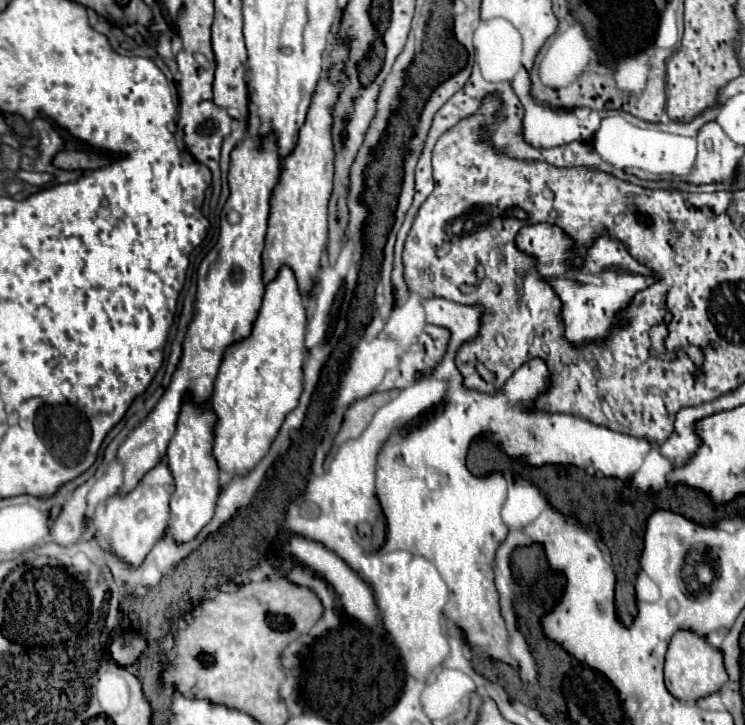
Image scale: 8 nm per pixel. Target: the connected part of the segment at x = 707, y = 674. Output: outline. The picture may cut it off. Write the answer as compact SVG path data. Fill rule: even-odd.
M678 631L668 647L666 663L664 663L664 681L666 689L678 699L678 701L698 701L702 697L708 697L728 681L722 653L716 651L706 643L704 637L698 637L690 631Z

